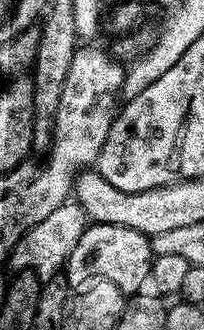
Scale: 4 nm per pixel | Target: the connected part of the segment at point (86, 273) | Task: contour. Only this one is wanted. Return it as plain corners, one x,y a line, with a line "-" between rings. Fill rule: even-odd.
90,223
79,238
75,250
71,250
67,267
63,272
63,276
66,276
64,279
70,285
76,286
83,283
84,280
89,280
92,276
95,278
107,278
107,282
115,282
115,286
119,286
121,292
126,294
140,293
144,289
141,287
146,287
149,284
149,275
151,274
151,266
155,255
155,248
152,248
149,244
152,244
150,237
145,236
139,230
131,230
131,226

